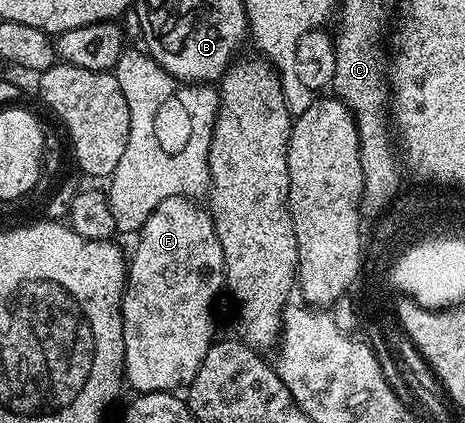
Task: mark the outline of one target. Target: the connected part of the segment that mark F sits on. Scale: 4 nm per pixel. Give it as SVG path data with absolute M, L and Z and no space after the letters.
M180 195L179 197L167 197L167 201L161 201L155 211L151 213L151 217L147 217L147 221L142 225L139 232L141 240L137 243L137 248L134 249L133 255L131 251L131 258L127 263L127 286L125 288L125 295L121 299L121 316L123 317L123 349L125 350L125 369L123 372L123 379L126 384L129 383L134 387L134 392L144 393L146 391L172 391L176 392L178 389L184 388L195 377L195 373L199 373L199 365L203 365L203 357L207 357L207 349L215 341L215 334L213 335L213 302L217 299L217 294L223 291L225 287L225 262L223 261L223 245L219 245L219 237L215 233L215 225L213 218L210 217L208 210L204 206L201 207L200 202L194 201L192 198Z

